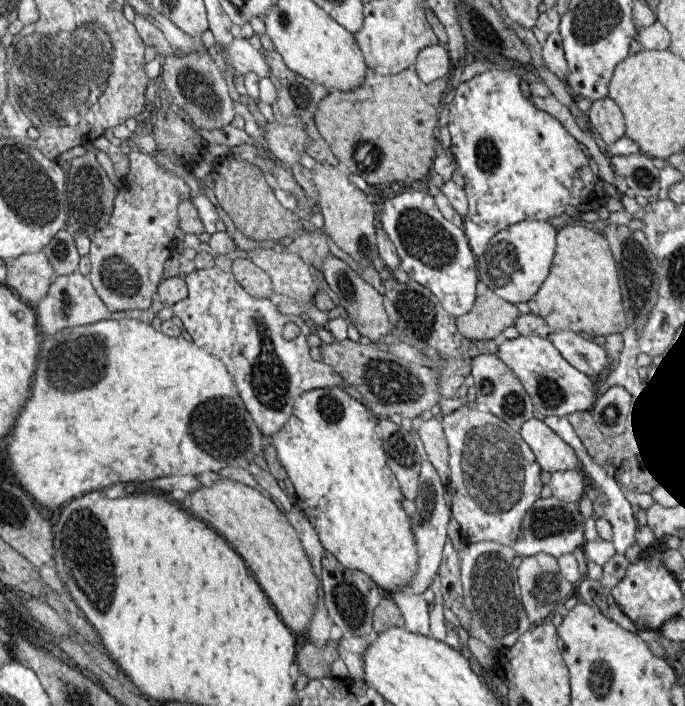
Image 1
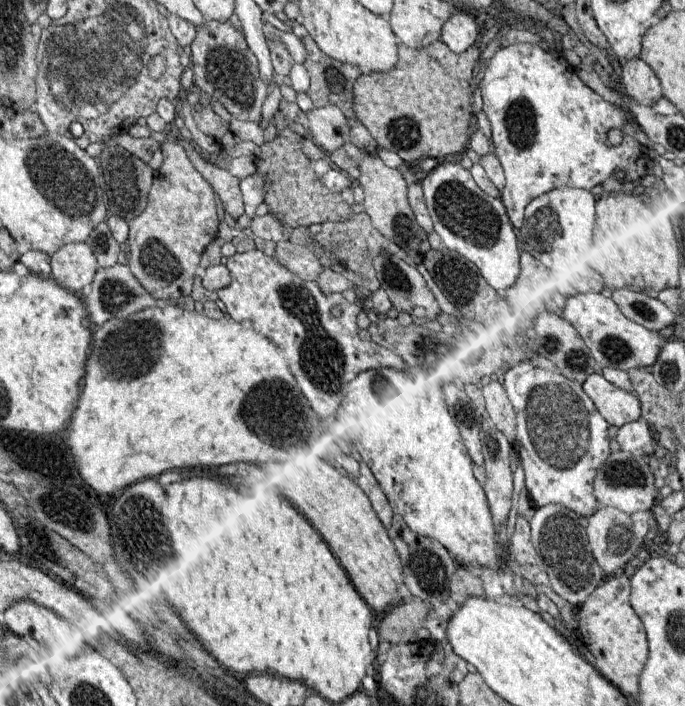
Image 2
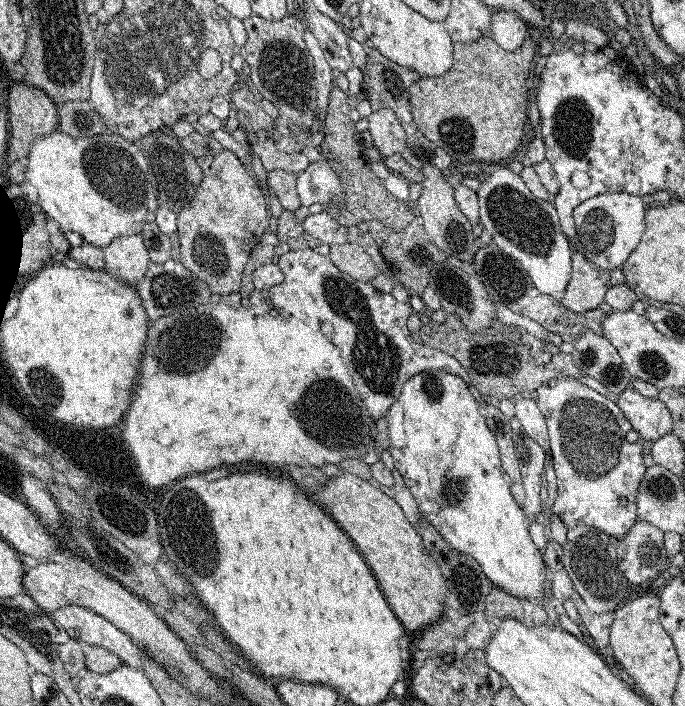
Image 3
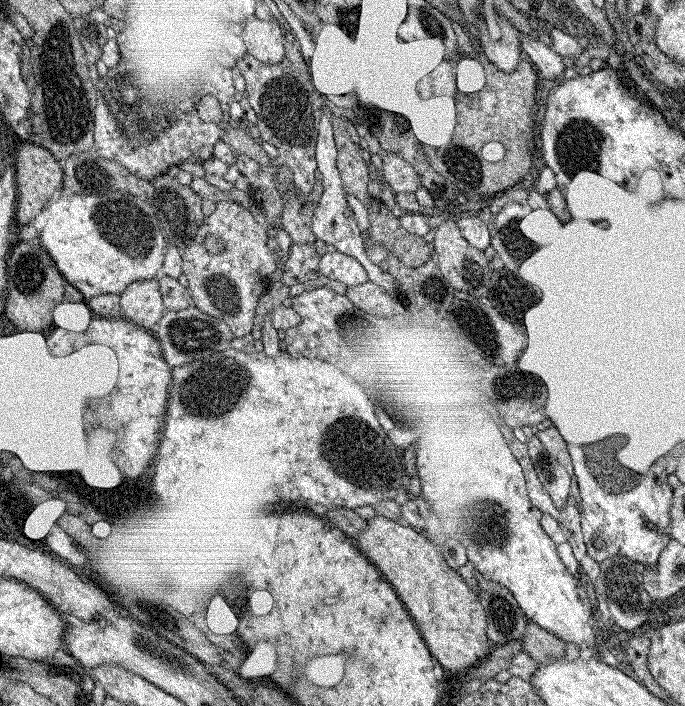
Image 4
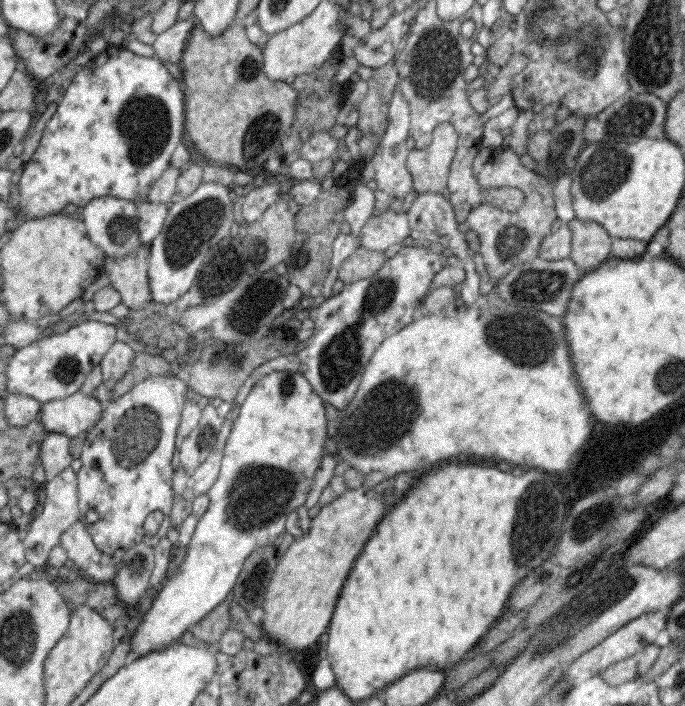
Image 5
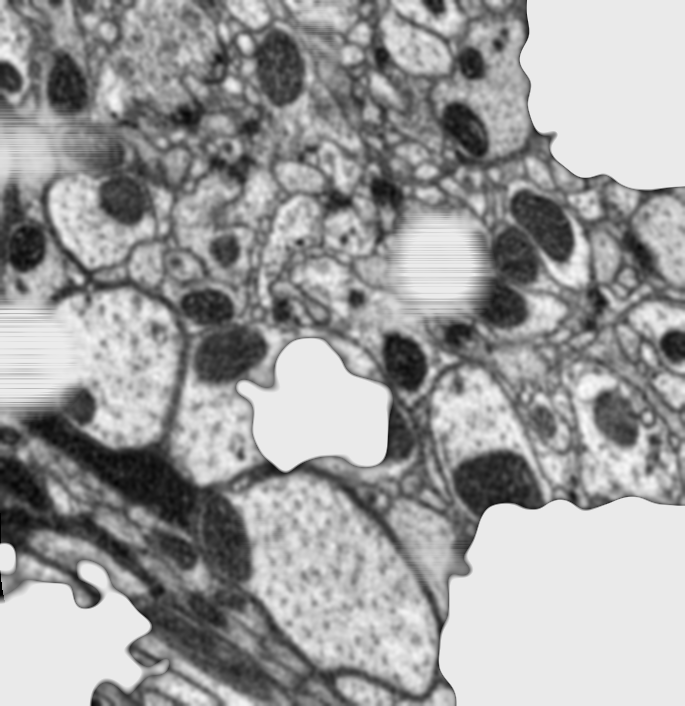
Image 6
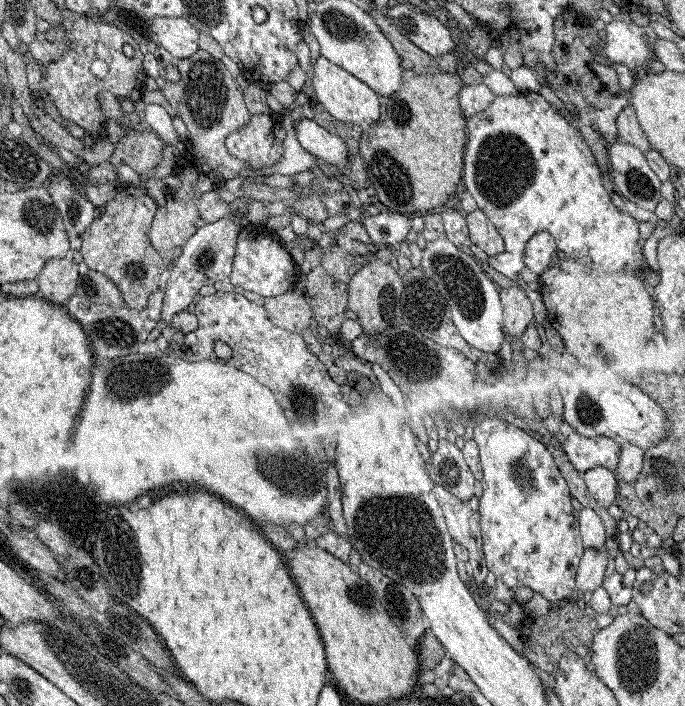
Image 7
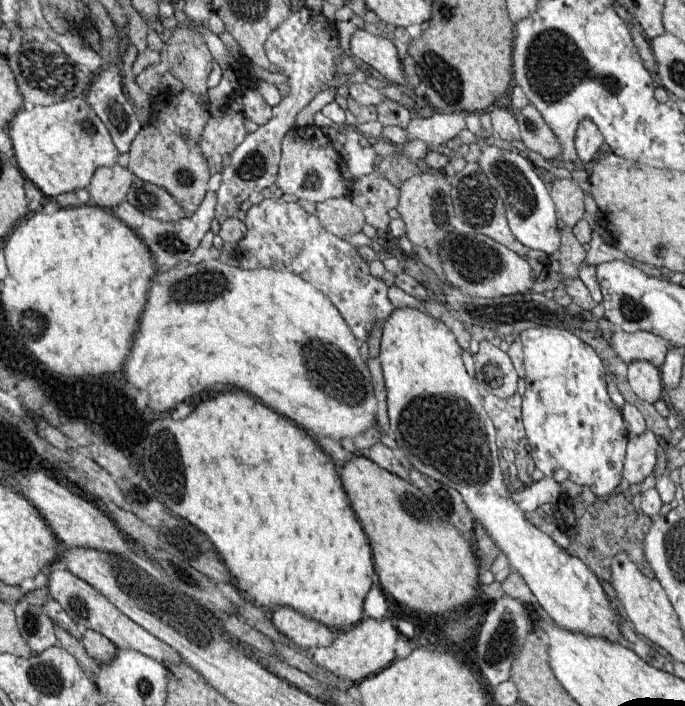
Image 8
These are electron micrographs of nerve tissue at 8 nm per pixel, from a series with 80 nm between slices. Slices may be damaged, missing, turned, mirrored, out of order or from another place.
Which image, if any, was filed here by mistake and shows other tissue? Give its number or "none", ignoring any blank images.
none

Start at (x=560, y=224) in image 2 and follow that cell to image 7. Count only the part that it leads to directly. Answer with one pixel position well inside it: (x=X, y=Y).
(x=538, y=250)

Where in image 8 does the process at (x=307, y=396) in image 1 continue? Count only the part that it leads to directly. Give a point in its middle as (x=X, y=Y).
(x=435, y=415)

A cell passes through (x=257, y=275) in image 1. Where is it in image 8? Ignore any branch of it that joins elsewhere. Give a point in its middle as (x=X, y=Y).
(x=342, y=217)

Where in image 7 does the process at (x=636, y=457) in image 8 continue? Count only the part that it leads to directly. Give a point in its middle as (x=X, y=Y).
(x=591, y=571)

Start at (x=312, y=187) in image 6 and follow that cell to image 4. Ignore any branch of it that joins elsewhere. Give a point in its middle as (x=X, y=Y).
(x=298, y=212)

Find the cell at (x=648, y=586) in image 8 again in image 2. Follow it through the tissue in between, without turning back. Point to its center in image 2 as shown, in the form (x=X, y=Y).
(x=619, y=646)

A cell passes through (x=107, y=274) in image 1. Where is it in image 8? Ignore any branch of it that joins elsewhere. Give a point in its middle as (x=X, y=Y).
(x=167, y=153)

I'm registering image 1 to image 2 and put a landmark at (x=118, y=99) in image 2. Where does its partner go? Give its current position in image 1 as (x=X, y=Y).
(x=88, y=108)

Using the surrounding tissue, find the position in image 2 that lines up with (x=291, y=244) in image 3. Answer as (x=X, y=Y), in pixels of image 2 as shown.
(x=243, y=245)

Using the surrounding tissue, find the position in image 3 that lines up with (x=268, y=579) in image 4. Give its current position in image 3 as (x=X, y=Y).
(x=240, y=536)

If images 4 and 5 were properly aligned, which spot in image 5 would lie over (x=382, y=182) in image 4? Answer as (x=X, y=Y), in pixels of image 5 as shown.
(x=347, y=146)

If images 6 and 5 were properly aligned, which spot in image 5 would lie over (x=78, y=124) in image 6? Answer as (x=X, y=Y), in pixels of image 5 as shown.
(x=639, y=93)

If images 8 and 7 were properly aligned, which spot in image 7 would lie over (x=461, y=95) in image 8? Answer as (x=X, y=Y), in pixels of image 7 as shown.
(x=418, y=196)

